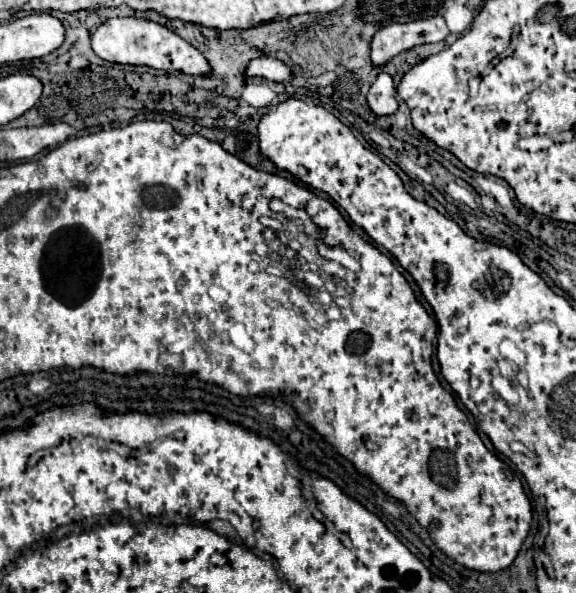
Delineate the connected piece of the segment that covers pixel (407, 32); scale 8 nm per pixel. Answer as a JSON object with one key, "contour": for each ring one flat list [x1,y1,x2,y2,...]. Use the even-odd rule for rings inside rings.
{"contour":[[442,16,414,20,406,24,390,24,380,28,372,38,372,62,384,64,400,52,426,42,440,42,448,36,448,26]]}

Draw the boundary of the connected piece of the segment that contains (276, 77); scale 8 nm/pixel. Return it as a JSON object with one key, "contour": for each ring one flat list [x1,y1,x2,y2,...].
{"contour":[[260,56,248,64,246,76,262,76,272,82,288,82,292,76,292,68,270,56]]}

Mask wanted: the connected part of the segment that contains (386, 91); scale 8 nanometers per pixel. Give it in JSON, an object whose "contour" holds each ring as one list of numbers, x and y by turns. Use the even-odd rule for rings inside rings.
{"contour":[[380,74,376,82,370,86,370,92,366,96,370,110,376,116,388,116,394,114,398,108,398,98,396,98,396,88,392,82,392,76]]}

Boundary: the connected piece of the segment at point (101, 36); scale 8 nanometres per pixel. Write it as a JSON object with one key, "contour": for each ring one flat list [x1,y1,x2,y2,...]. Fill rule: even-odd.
{"contour":[[108,18,98,26,92,36,92,50,106,62,116,62,121,65,142,65,158,68,164,72,186,72,186,74,208,74,210,66,206,58,186,40,170,32,168,28,146,20,146,18]]}

